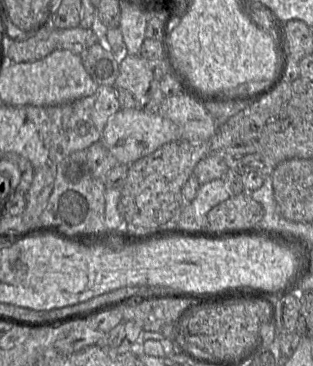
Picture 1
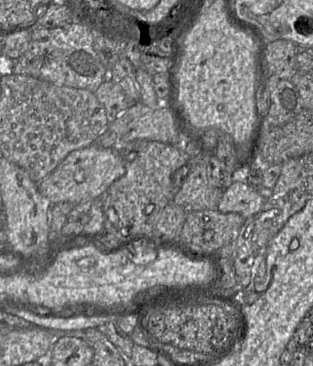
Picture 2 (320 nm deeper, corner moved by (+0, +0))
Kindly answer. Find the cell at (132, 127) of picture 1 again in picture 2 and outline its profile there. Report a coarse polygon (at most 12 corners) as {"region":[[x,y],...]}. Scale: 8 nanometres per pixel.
{"region":[[118,148],[71,151],[38,189],[50,205],[99,200],[125,173]]}

